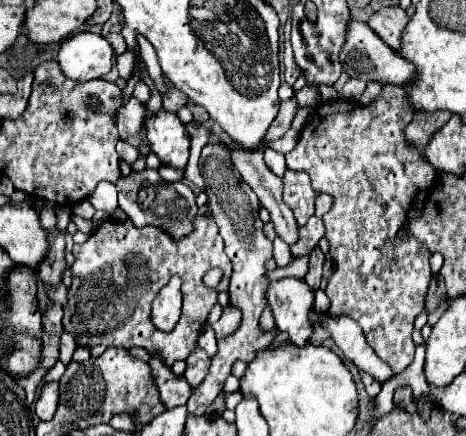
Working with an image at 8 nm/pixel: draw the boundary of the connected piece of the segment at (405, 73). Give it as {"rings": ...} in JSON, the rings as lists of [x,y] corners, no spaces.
{"rings":[[[349,20],[347,24],[347,38],[343,44],[343,50],[339,52],[339,62],[343,64],[343,70],[349,74],[349,78],[359,78],[365,82],[379,80],[383,84],[395,84],[395,86],[407,86],[411,82],[411,76],[415,74],[415,66],[411,62],[405,62],[395,50],[391,50],[365,22]]]}

